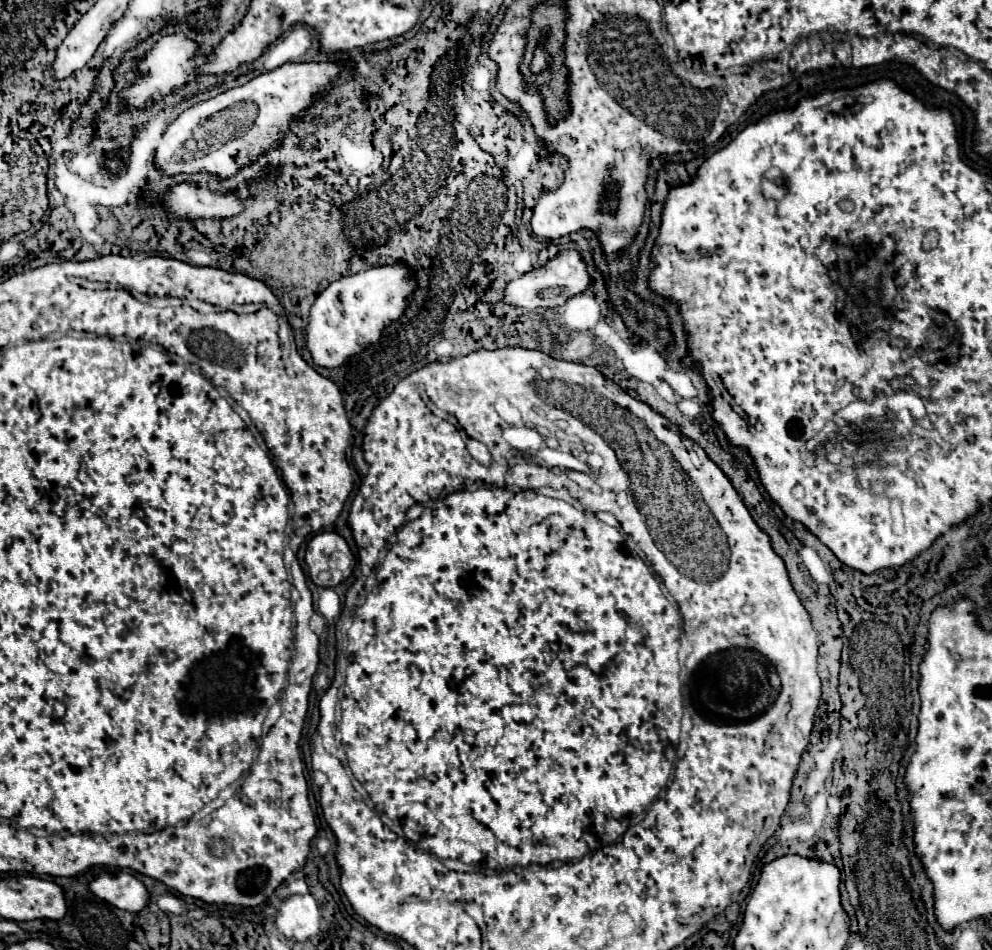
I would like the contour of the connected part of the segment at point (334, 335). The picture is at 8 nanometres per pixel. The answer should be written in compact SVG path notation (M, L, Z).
M395 262L391 266L369 268L361 274L345 276L329 284L329 288L313 302L309 324L305 328L305 340L313 362L323 368L335 368L369 346L371 340L379 340L383 328L403 314L411 288L415 288L413 274L415 272L403 266L403 262Z

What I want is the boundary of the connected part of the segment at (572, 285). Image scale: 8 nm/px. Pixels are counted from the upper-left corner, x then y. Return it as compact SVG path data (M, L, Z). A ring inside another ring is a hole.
M563 250L555 258L551 258L543 268L531 270L527 274L523 274L521 278L511 280L505 286L501 302L507 304L507 306L519 306L519 308L527 308L527 310L541 308L541 306L555 308L555 306L565 304L565 300L569 296L575 296L575 294L579 294L579 292L583 292L587 288L589 288L589 274L587 274L585 262L581 260L579 252Z

